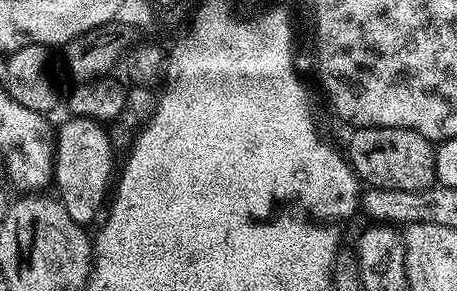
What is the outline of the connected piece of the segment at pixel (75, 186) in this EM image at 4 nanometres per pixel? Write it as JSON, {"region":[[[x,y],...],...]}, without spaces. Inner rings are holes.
{"region":[[[71,116],[68,117],[68,122],[64,124],[60,130],[57,130],[57,137],[54,139],[53,142],[53,149],[55,152],[55,173],[53,175],[53,182],[54,185],[57,187],[59,185],[59,194],[58,197],[61,199],[63,204],[63,210],[73,219],[74,222],[78,222],[80,224],[88,224],[87,222],[91,222],[94,220],[95,217],[99,214],[99,205],[103,202],[103,197],[108,197],[109,194],[109,187],[112,185],[113,182],[113,174],[111,178],[111,138],[109,135],[106,134],[104,127],[100,125],[100,123],[96,122],[94,118],[90,116]]]}

